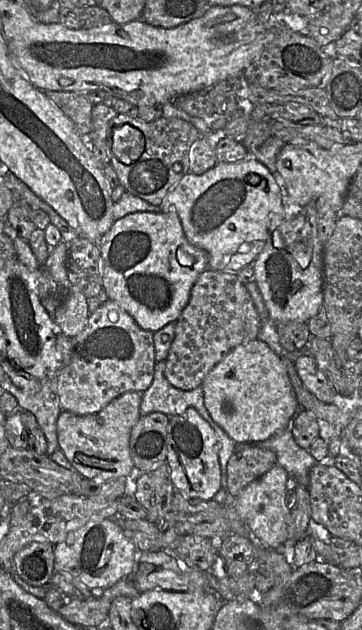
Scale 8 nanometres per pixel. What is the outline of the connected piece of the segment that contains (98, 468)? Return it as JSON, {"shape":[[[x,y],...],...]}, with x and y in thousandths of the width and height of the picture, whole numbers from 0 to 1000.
{"shape":[[[354,622],[315,633],[276,654],[240,660],[171,652],[157,667],[160,711],[174,717],[202,746],[251,763],[356,759],[373,751],[359,721],[359,687],[390,660],[395,622]]]}

